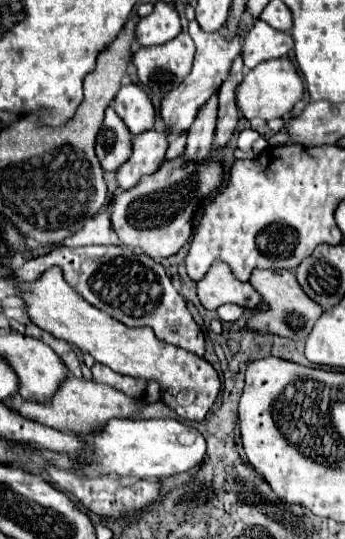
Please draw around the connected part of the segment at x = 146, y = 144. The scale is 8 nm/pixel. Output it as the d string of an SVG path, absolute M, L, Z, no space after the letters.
M148 129L140 135L132 137L132 155L130 159L118 169L118 185L122 189L134 187L142 175L154 173L166 155L168 139L164 131Z

